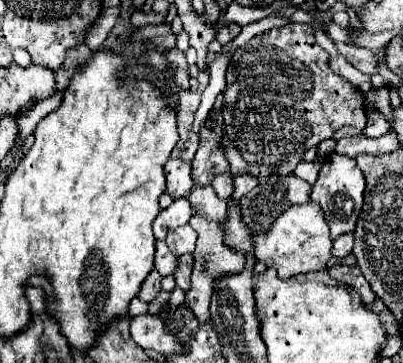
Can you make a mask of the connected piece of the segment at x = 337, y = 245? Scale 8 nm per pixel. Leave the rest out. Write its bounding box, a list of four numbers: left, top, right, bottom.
[332,232,354,258]

